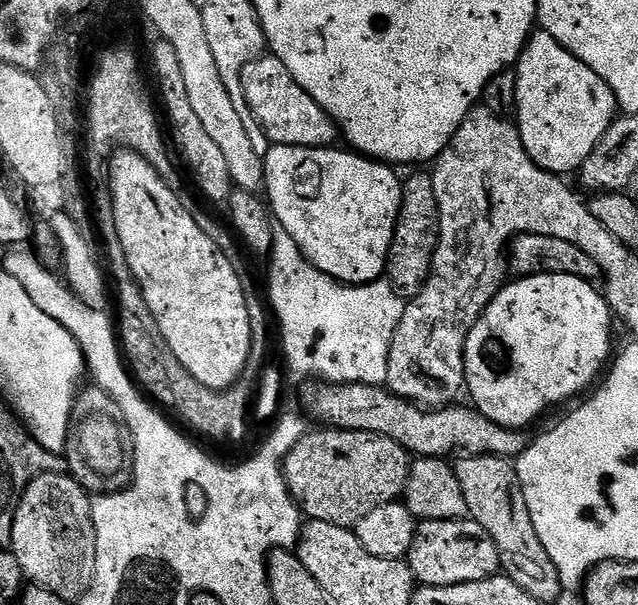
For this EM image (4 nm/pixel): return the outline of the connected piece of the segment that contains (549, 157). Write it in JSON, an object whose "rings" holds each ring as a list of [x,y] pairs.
{"rings":[[[543,31],[529,34],[525,48],[515,62],[515,72],[515,124],[527,155],[548,173],[576,174],[587,155],[595,151],[595,143],[603,139],[607,127],[611,127],[618,116],[617,100],[611,87],[607,87],[587,63],[571,55],[571,51]]]}

